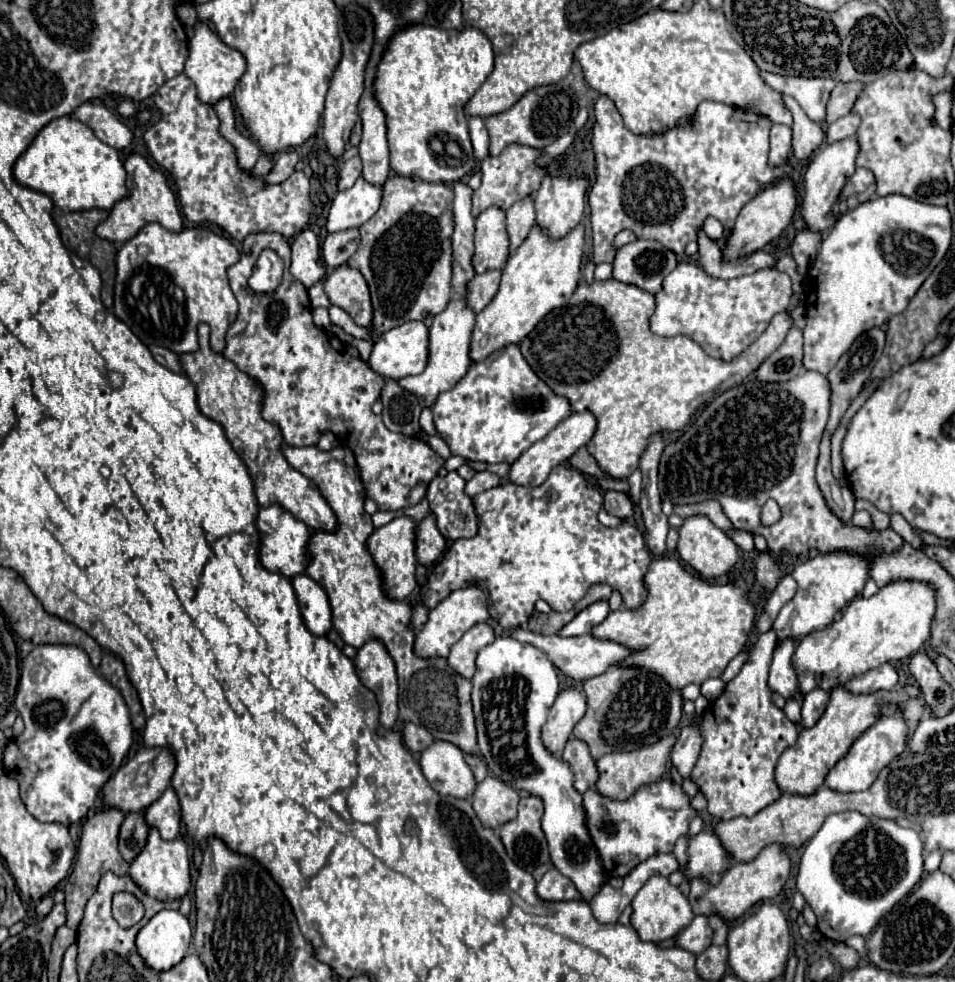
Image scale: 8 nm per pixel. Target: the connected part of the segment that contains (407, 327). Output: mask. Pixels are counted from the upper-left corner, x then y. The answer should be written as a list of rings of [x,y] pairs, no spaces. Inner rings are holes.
[[[407,322],[403,326],[391,328],[389,332],[383,332],[375,340],[373,352],[369,356],[369,368],[373,372],[377,372],[379,376],[391,378],[391,380],[421,374],[425,370],[425,364],[427,364],[427,354],[429,354],[427,344],[429,344],[429,330],[423,322]]]

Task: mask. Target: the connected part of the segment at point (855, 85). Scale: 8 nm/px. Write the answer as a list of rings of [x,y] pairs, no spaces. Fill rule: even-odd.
[[[837,82],[837,86],[833,88],[829,102],[827,102],[827,124],[833,124],[835,120],[839,120],[841,116],[847,116],[851,112],[851,106],[857,98],[857,94],[861,92],[863,84],[861,82]]]

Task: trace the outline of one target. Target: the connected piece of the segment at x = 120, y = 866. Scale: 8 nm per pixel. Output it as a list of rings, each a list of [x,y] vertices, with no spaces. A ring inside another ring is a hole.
[[[107,808],[103,812],[97,812],[95,816],[91,816],[81,830],[81,838],[79,838],[79,848],[77,848],[77,862],[75,868],[71,872],[71,876],[67,878],[65,884],[65,908],[67,908],[67,926],[77,930],[81,918],[83,918],[83,910],[87,900],[93,896],[99,878],[105,872],[113,872],[117,876],[125,876],[129,864],[119,856],[117,850],[117,836],[119,836],[119,826],[123,822],[125,814],[115,810],[115,808]]]

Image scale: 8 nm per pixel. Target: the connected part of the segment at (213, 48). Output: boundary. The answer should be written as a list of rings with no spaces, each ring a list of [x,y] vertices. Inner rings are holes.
[[[183,2],[176,9],[179,20],[185,26],[193,28],[193,38],[189,42],[189,56],[187,56],[187,62],[185,62],[185,74],[195,82],[199,100],[205,102],[205,104],[215,104],[217,100],[229,96],[235,90],[237,80],[243,76],[243,72],[245,72],[243,54],[239,50],[223,44],[223,40],[219,40],[215,30],[211,30],[207,22],[199,20],[195,4]]]

